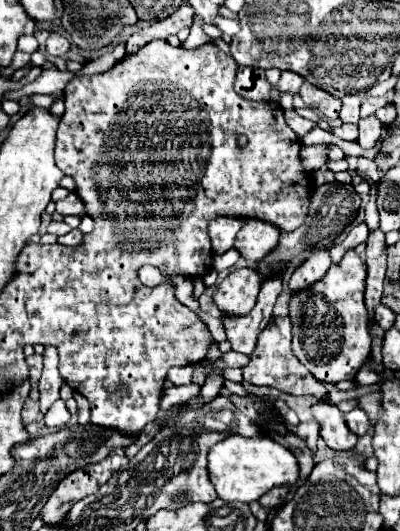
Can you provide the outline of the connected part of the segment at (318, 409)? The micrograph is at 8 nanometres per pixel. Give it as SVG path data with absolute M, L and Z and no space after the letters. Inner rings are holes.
M328 398L318 400L314 406L310 406L310 412L314 420L320 424L320 436L324 442L334 450L352 450L356 446L358 436L350 432L350 428L344 422L344 412L336 404L332 404Z

